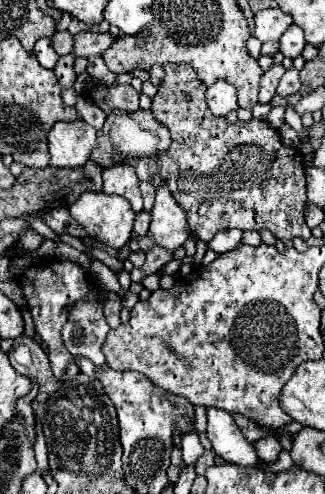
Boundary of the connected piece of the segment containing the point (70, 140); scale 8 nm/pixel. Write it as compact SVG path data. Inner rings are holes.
M78 119L74 123L56 123L48 133L48 147L50 147L50 165L52 167L80 167L90 159L92 149L98 147L96 129L90 127L86 121Z

